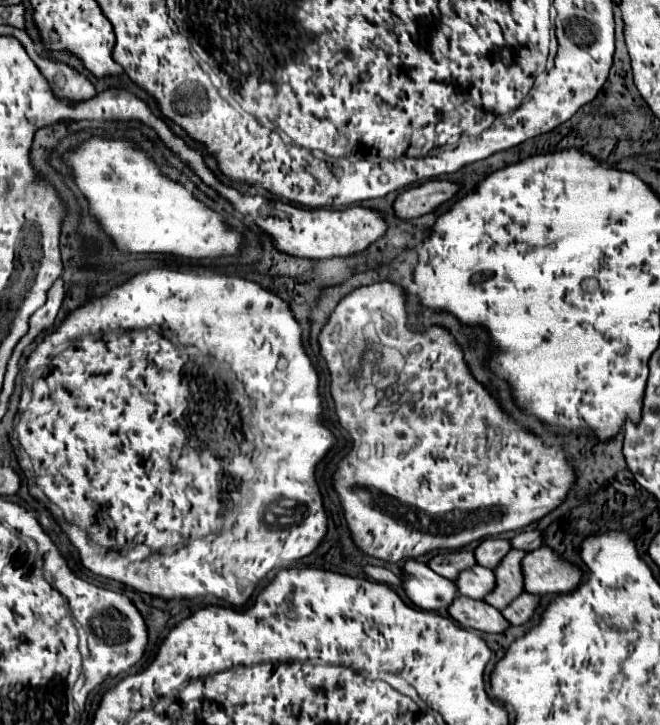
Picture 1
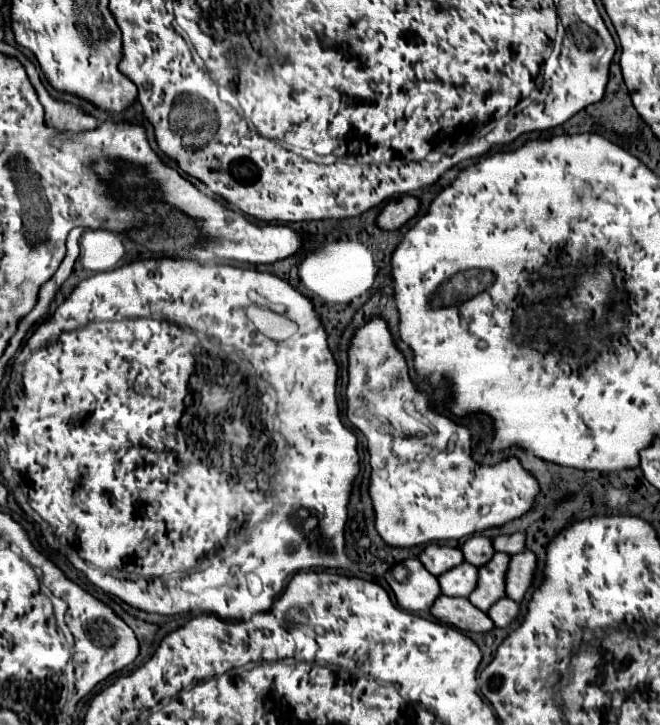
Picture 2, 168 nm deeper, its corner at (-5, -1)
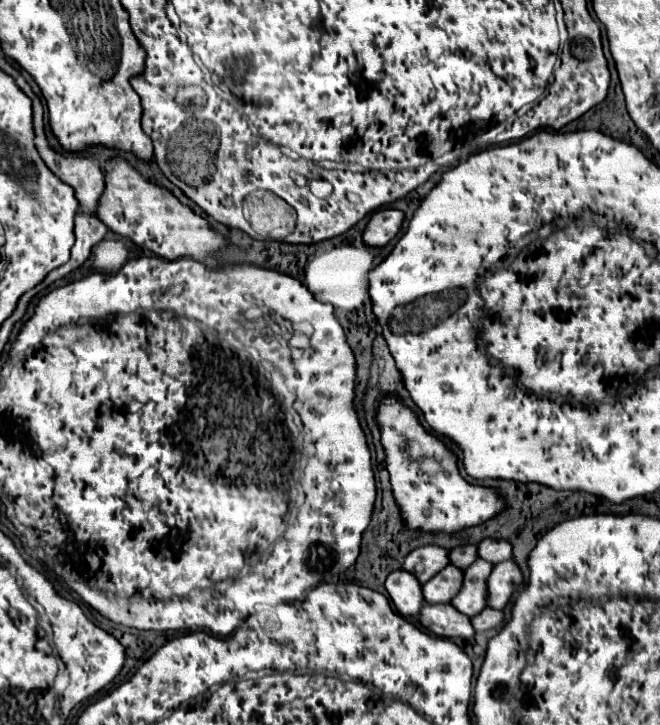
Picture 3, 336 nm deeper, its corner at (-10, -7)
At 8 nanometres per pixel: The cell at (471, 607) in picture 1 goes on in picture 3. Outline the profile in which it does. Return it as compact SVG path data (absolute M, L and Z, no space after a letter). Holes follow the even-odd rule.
M424 604L418 616L420 624L440 638L472 638L474 628L470 618L452 608L452 604Z

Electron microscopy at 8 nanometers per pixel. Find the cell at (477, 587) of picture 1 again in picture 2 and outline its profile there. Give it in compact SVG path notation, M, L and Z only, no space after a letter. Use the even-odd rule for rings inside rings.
M461 564L451 568L447 574L439 576L439 586L447 596L467 596L475 590L475 582L479 580L479 570L471 564Z

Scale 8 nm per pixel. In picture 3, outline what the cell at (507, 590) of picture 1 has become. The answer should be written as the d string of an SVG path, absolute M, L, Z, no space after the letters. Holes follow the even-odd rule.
M476 560L464 568L464 580L460 592L452 598L452 606L466 616L476 616L486 608L486 578L492 572L492 564L486 560Z

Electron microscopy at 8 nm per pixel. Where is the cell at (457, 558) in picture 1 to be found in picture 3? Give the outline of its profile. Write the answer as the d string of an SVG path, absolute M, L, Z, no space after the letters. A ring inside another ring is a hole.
M422 546L412 550L406 558L402 568L406 572L412 572L420 584L428 582L432 576L436 576L444 566L448 566L448 552L440 546Z

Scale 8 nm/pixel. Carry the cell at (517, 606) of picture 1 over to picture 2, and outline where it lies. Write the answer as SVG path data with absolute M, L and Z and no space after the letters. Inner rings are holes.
M503 598L491 606L487 616L495 622L497 628L507 628L519 616L519 604L511 598Z

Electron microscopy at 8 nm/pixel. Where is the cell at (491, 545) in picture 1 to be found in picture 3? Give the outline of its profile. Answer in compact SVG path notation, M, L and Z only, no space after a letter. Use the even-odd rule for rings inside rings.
M464 544L464 546L456 546L448 552L448 558L450 558L450 564L458 566L458 568L466 568L470 566L478 556L476 556L476 546L472 544Z

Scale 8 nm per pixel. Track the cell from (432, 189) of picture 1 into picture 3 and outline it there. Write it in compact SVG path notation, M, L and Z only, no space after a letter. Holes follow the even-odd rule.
M378 210L372 214L372 218L368 220L362 240L366 246L376 248L376 246L384 246L388 244L400 230L404 220L404 214L400 210Z

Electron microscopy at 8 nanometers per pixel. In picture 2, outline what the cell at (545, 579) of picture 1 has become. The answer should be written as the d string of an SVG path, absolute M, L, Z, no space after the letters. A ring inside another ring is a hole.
M525 550L521 554L511 556L509 570L507 570L507 598L513 598L517 602L523 600L525 592L533 584L533 576L537 570L537 556L531 550Z

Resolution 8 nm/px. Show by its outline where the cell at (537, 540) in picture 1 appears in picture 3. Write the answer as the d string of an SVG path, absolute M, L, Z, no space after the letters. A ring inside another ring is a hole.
M486 538L478 544L478 556L482 560L488 560L490 564L498 564L498 562L512 558L512 546L506 540Z

